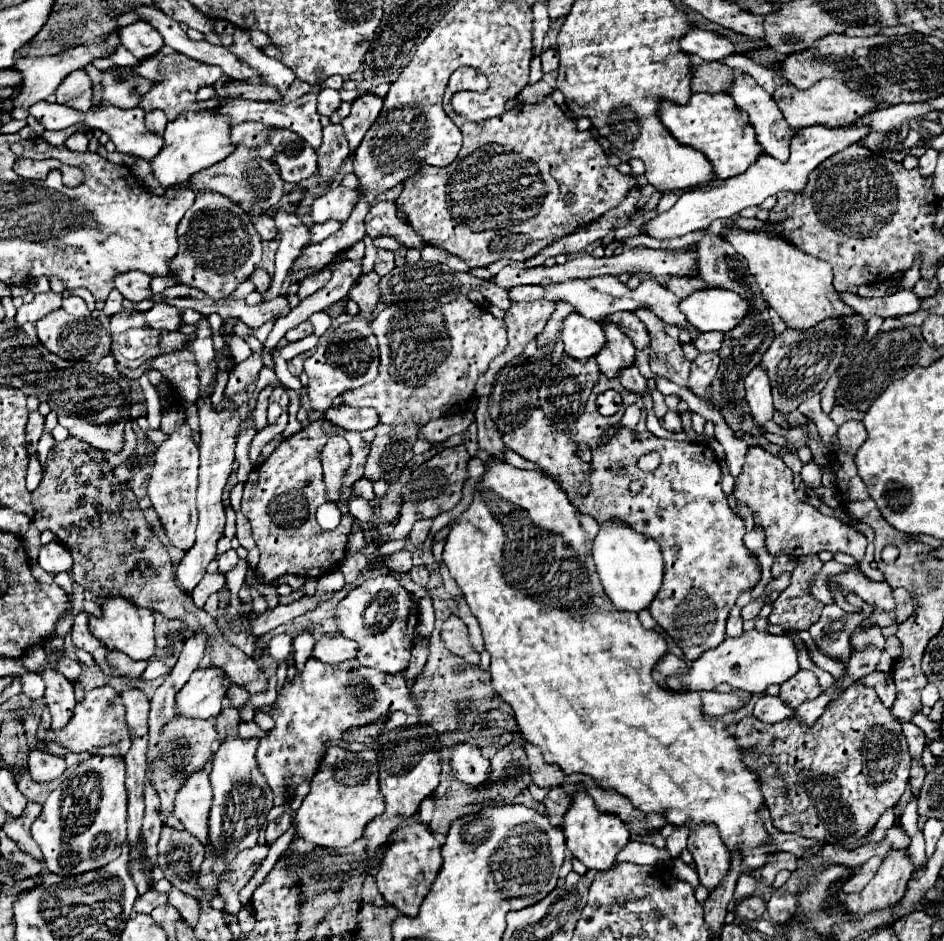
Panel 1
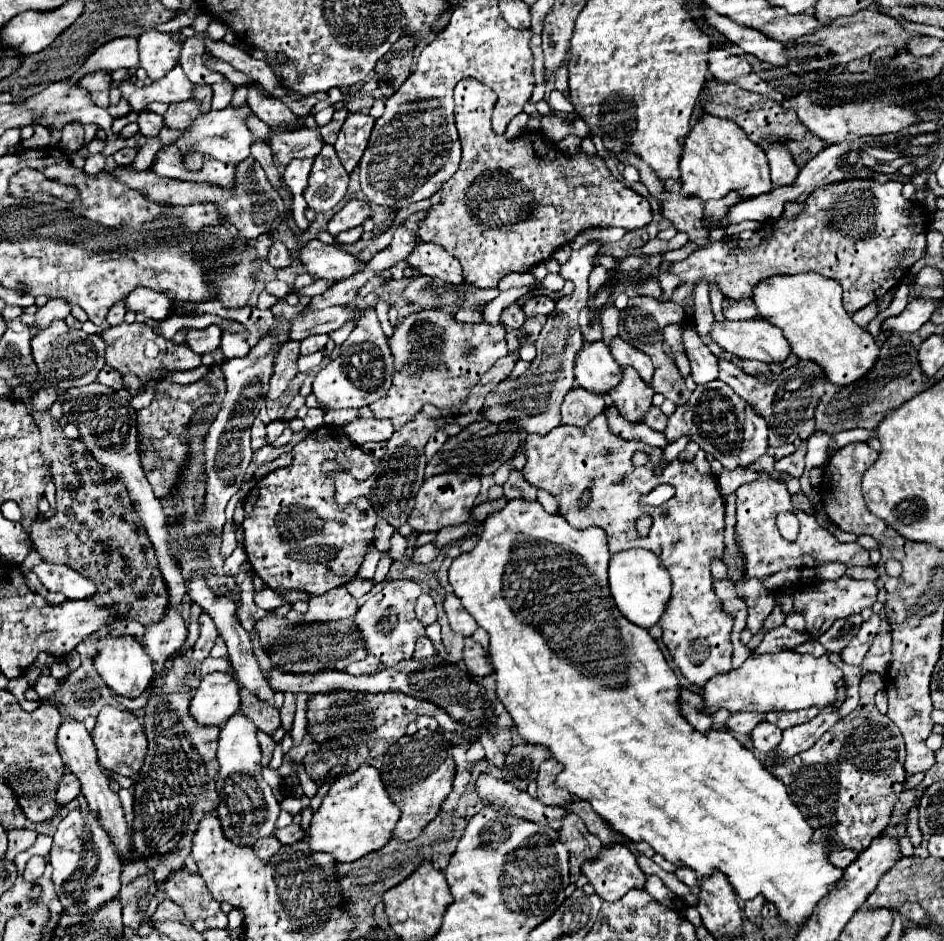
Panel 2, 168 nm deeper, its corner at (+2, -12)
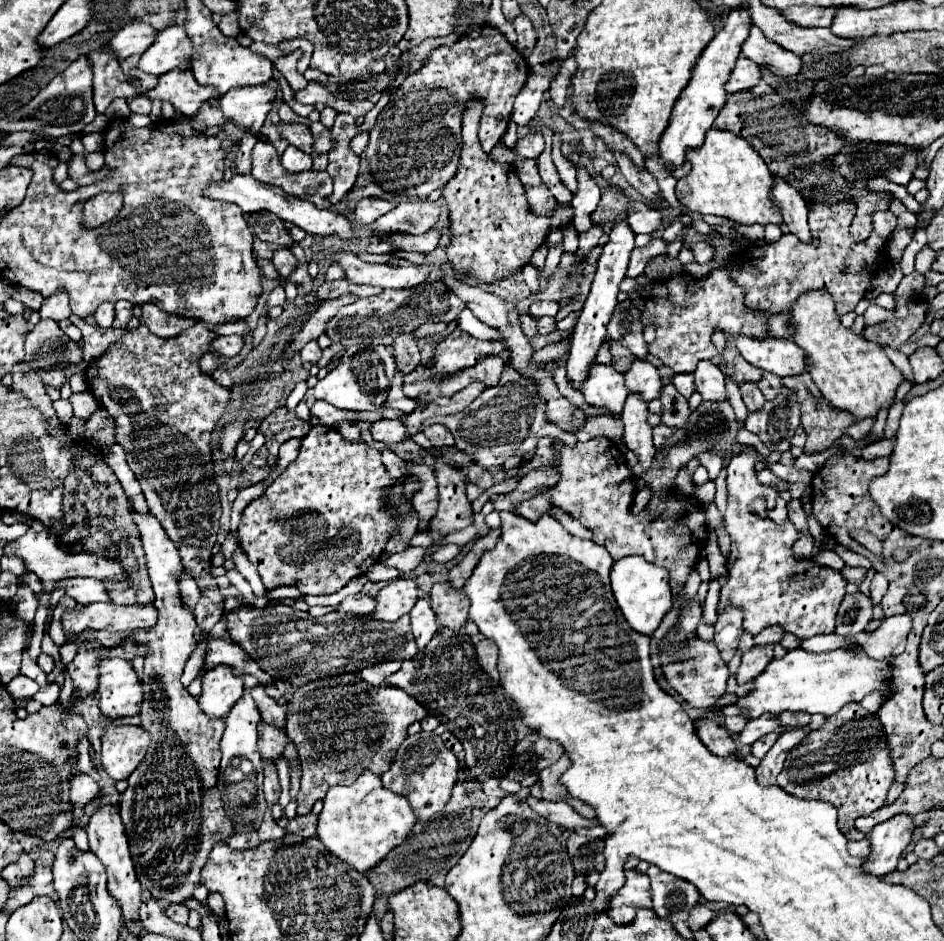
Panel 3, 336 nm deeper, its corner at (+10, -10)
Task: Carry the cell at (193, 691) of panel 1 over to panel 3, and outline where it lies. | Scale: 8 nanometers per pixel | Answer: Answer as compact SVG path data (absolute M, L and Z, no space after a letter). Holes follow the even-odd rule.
M220 664L202 672L202 694L198 698L200 710L210 718L224 718L244 692L244 684Z

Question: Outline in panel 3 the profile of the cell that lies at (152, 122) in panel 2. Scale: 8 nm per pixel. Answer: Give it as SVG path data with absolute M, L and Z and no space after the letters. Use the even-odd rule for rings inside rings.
M134 96L128 100L128 106L134 114L150 114L150 108L152 108L152 102L144 96Z

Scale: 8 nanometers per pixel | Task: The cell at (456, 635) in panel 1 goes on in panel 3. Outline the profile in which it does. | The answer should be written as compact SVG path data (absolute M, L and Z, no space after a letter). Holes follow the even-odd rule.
M486 638L480 640L476 644L476 658L480 668L492 678L498 680L498 670L496 670L496 662L498 662L498 648L494 642L488 642Z

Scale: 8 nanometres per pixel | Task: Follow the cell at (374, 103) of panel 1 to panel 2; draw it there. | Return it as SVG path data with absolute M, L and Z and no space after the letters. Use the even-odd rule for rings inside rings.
M358 112L348 114L348 118L338 134L338 140L334 144L336 154L348 174L352 174L352 170L358 166L358 162L364 154L364 148L368 146L372 126L374 126L372 116L358 114Z

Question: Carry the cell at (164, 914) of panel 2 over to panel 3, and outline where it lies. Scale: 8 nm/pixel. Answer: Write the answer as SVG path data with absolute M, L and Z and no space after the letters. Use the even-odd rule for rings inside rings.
M170 904L170 906L164 908L164 912L166 912L168 918L172 918L178 924L186 924L188 922L188 908L182 906L182 904Z

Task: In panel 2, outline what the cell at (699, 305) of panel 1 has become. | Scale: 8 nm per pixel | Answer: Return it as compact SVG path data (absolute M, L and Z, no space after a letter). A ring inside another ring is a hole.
M742 320L742 322L714 322L712 338L726 350L744 360L760 360L766 364L784 362L792 348L782 336L780 328L768 320Z

